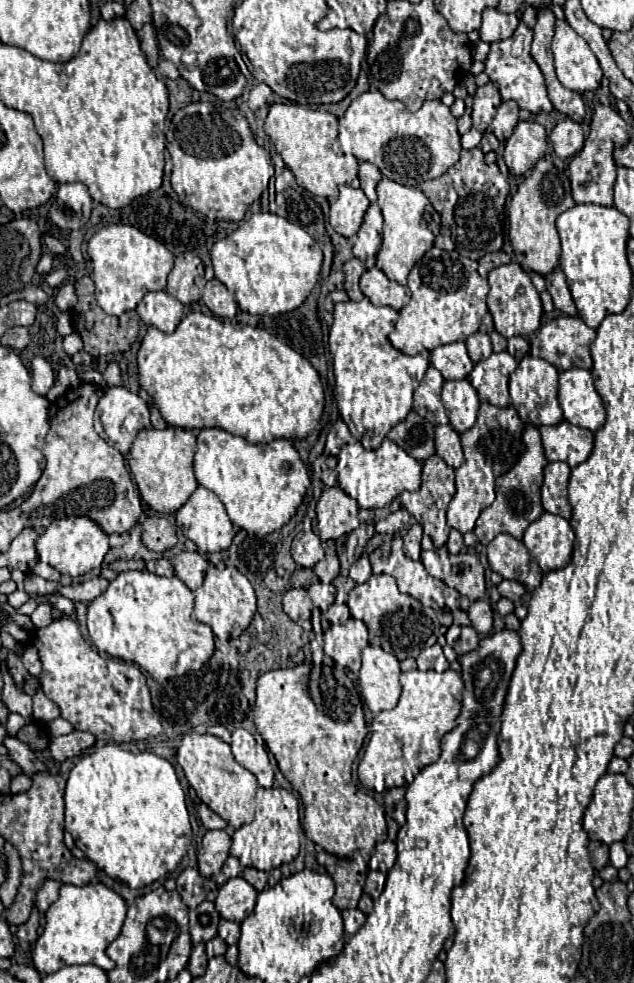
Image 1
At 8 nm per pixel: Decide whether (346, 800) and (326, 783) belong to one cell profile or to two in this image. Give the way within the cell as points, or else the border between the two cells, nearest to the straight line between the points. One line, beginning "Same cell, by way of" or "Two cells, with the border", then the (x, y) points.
Same cell, by way of (335, 793)

